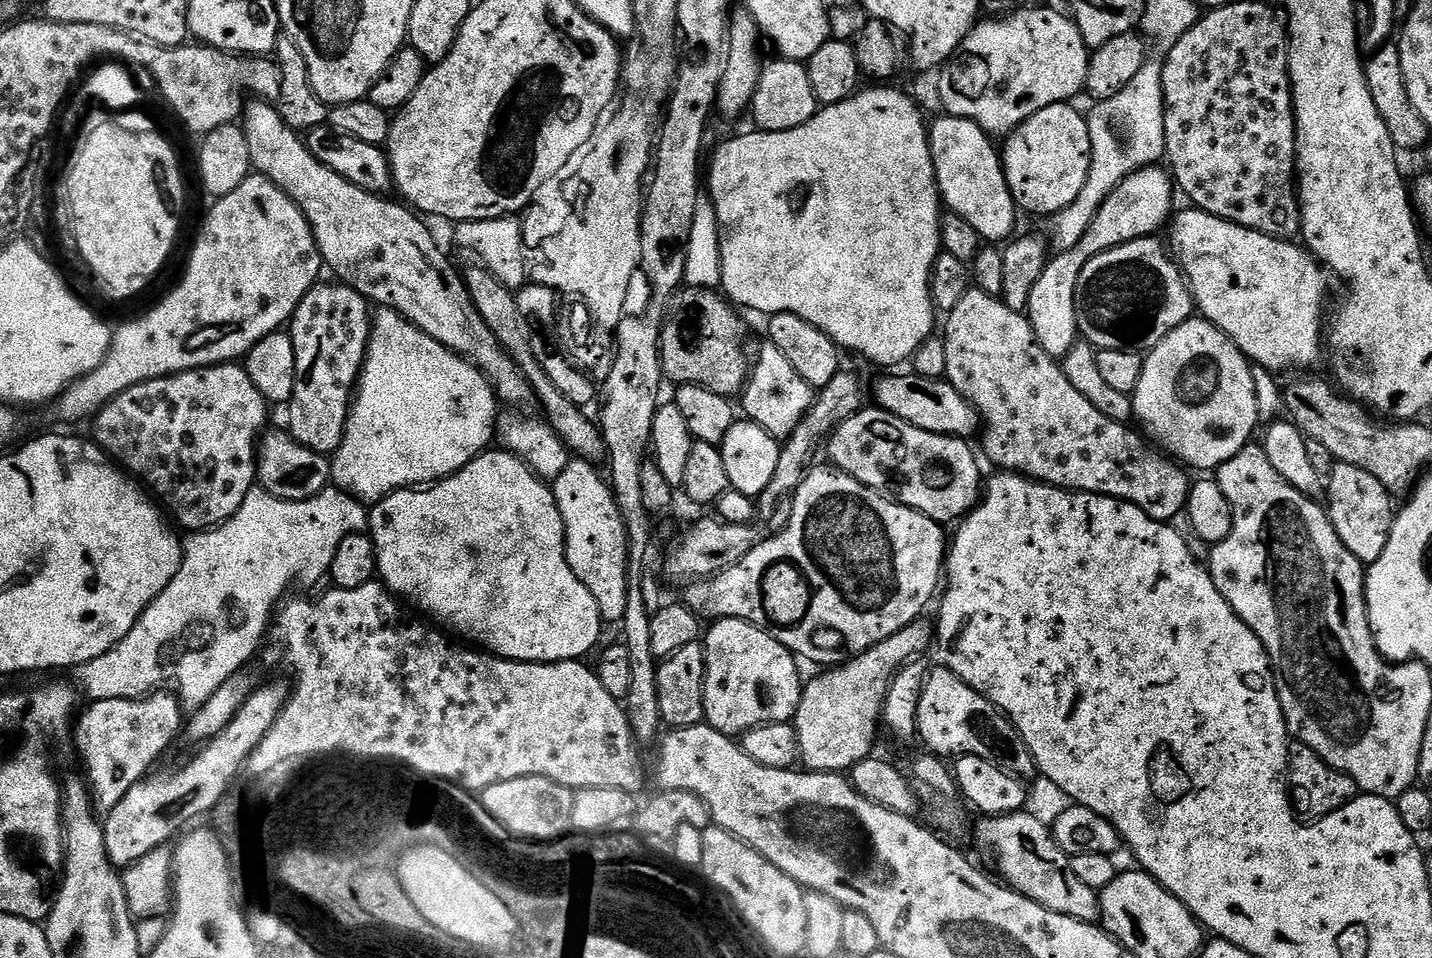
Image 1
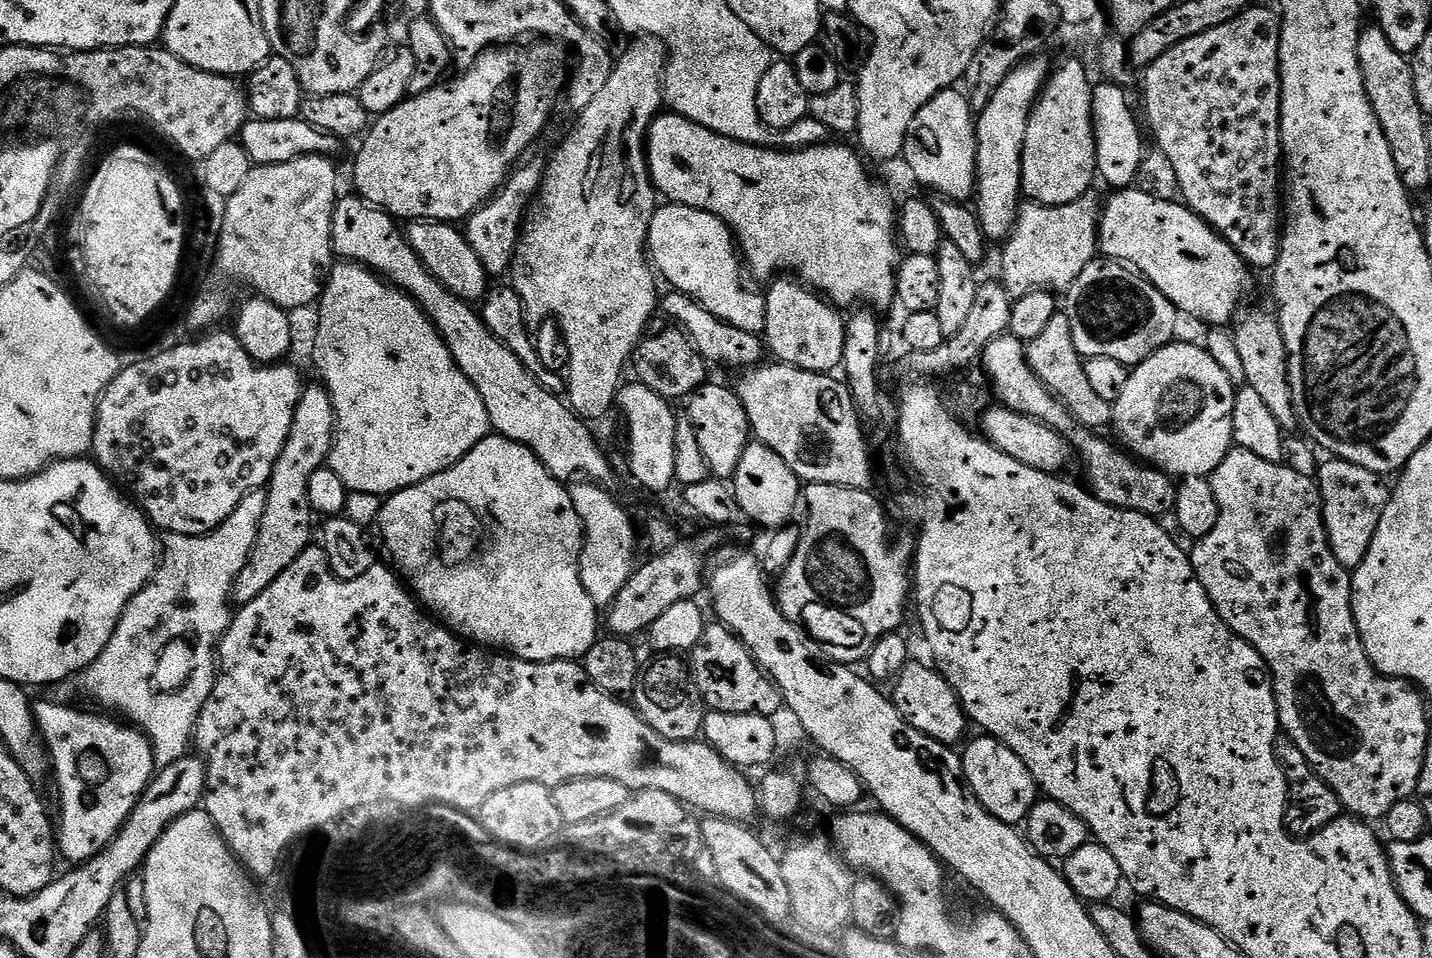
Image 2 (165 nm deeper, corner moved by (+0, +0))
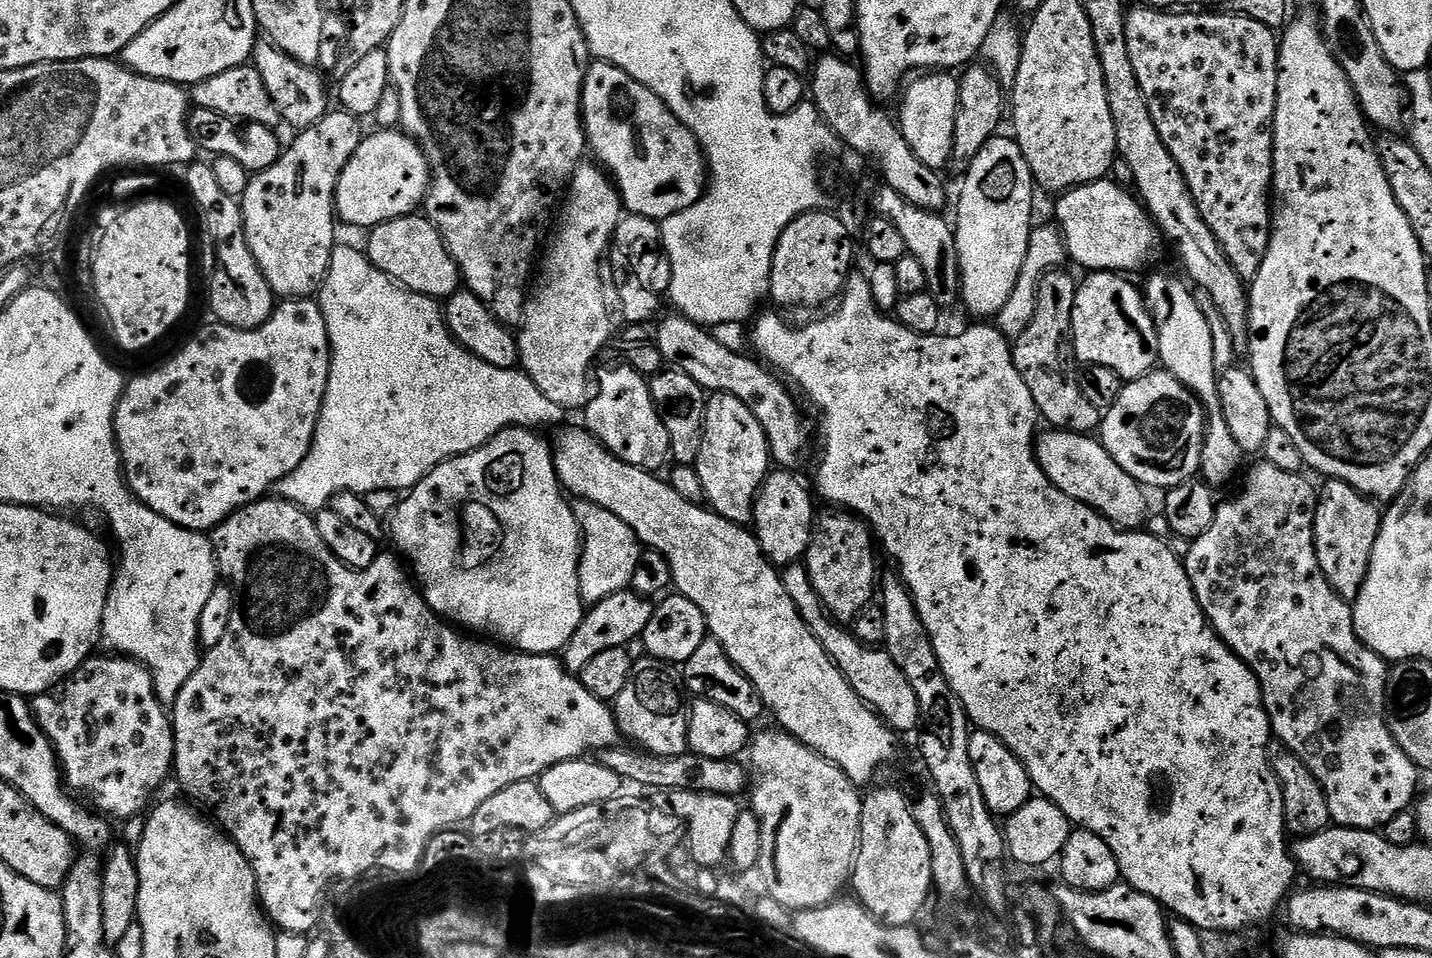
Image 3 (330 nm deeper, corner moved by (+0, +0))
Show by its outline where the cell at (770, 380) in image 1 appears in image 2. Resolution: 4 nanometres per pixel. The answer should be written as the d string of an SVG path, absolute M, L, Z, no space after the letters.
M669 291L669 296L662 300L662 312L669 316L682 331L690 337L696 353L709 365L725 364L735 370L747 370L757 367L765 359L766 345L757 333L750 330L738 330L738 326L730 326L730 322L722 322L710 314L695 300L691 300L684 292Z

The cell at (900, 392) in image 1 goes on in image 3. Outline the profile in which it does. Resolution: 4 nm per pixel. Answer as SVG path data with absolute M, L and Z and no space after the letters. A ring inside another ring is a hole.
M1044 430L1035 437L1036 461L1042 466L1046 478L1062 494L1090 506L1121 530L1140 530L1148 516L1145 489L1104 449L1095 435L1083 432ZM1048 431L1048 432L1044 432ZM1044 432L1044 433L1043 433Z

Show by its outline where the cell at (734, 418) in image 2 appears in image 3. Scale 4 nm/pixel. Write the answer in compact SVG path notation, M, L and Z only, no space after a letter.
M714 392L708 396L702 451L694 467L698 470L698 478L702 478L707 507L730 522L751 525L756 496L770 471L768 439L762 426L758 426L758 418L750 414L750 406L738 402L734 394Z

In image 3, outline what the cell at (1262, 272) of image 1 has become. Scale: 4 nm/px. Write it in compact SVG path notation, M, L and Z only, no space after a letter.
M1111 179L1095 180L1092 184L1083 184L1080 188L1071 189L1059 197L1056 204L1056 220L1063 238L1067 255L1076 264L1088 268L1092 272L1115 272L1132 274L1135 268L1148 264L1156 256L1162 243L1160 229L1150 217L1148 209L1127 187L1121 186Z

